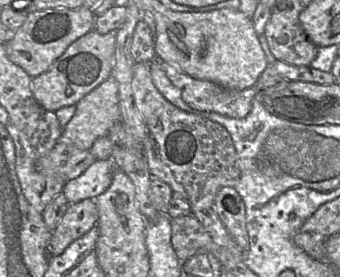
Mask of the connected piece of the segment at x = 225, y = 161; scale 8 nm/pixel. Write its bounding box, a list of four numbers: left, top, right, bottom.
[131,62,241,251]

